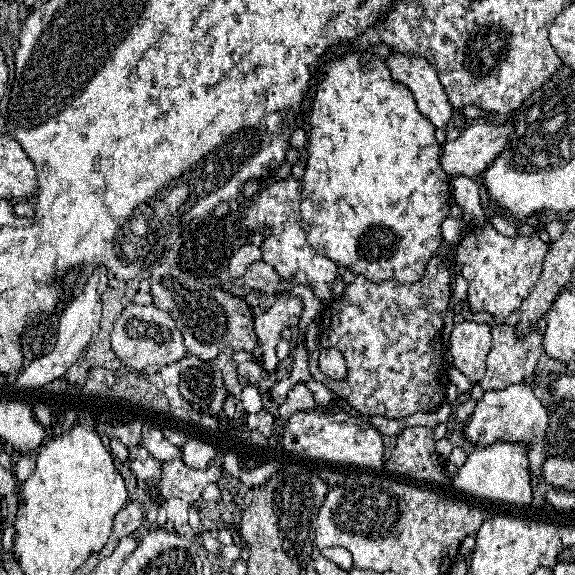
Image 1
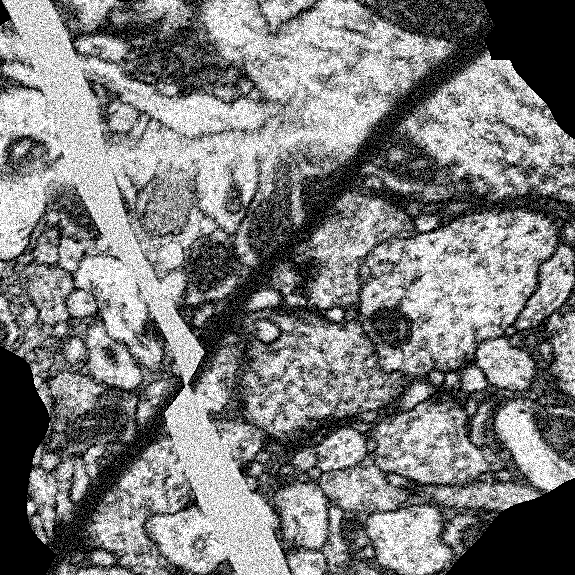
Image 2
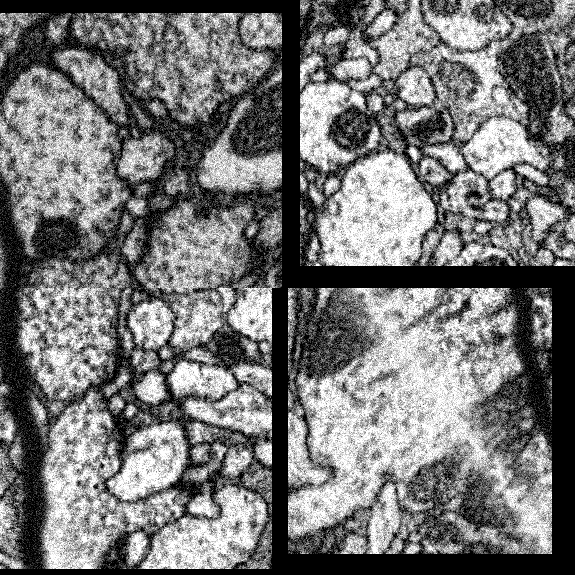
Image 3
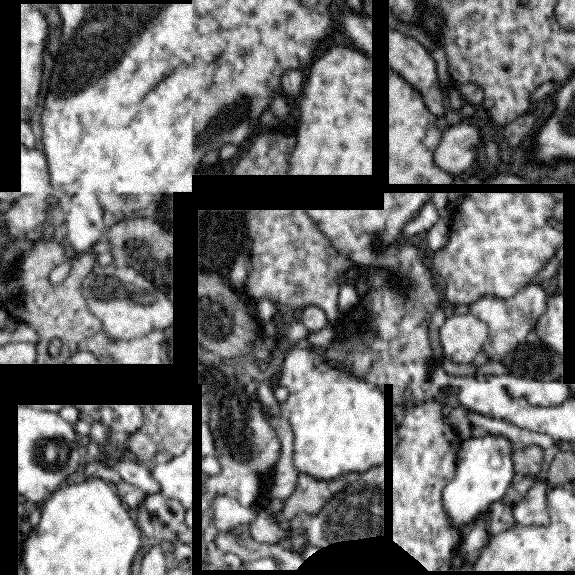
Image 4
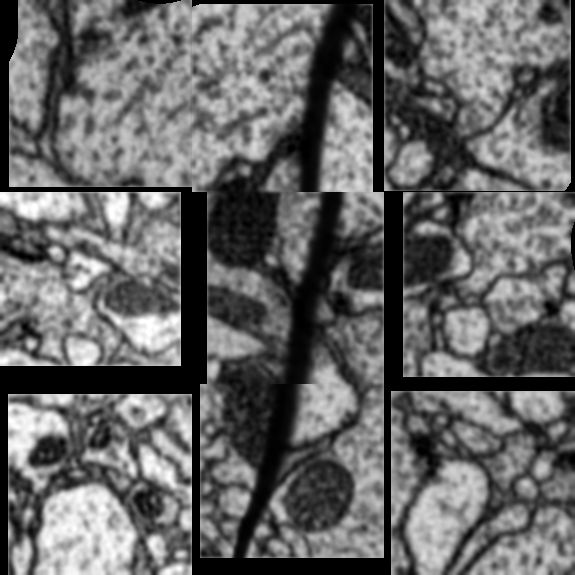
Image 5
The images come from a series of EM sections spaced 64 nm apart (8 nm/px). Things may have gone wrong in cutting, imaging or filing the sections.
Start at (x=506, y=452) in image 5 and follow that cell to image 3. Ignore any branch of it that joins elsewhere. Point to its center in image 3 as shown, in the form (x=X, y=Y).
(x=200, y=454)

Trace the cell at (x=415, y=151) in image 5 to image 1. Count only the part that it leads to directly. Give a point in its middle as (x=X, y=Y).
(x=480, y=144)

